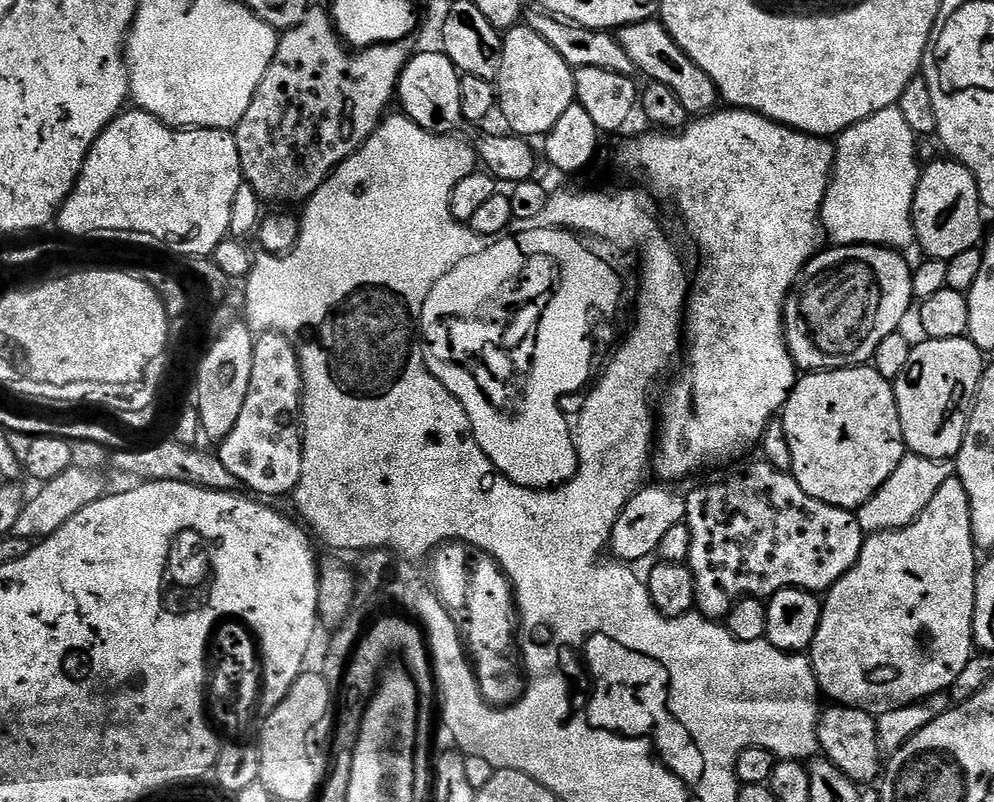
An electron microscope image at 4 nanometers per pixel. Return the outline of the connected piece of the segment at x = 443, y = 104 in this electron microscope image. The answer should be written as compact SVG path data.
M442 50L420 52L411 55L400 73L397 101L408 119L436 135L453 135L464 119L461 106L461 73Z

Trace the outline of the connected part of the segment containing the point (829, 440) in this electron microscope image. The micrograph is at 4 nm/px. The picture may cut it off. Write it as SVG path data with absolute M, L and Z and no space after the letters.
M857 366L855 368L833 368L822 372L810 372L801 375L796 381L796 387L788 396L782 409L782 419L786 430L786 442L790 442L790 458L792 459L792 477L810 494L810 498L818 498L818 502L826 502L830 506L838 506L849 510L858 510L872 497L877 490L894 474L894 470L903 462L906 449L904 435L902 434L902 422L896 405L896 390L893 381L882 378L882 374L876 372L872 366Z

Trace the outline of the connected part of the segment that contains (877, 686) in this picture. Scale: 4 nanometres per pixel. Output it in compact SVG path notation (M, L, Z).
M954 475L930 498L930 506L922 510L919 518L910 526L895 528L889 532L874 532L865 539L861 552L857 556L851 570L833 588L829 588L822 600L822 618L818 622L818 634L814 634L814 642L810 649L812 669L816 675L816 683L820 691L829 701L836 704L847 704L850 708L860 708L864 712L883 714L895 708L904 708L907 704L927 701L935 692L951 689L954 678L962 674L966 662L974 655L972 642L972 623L974 622L974 582L978 567L978 549L972 537L972 519L970 518L970 498L966 494L966 486Z

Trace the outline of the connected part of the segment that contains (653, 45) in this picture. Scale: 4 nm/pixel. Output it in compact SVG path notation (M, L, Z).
M653 18L637 24L627 24L619 29L618 39L622 50L630 54L633 67L639 71L641 68L648 75L649 81L670 86L670 90L678 94L682 106L686 106L689 117L699 118L717 111L722 97L714 82L708 77L706 70L702 70L702 66L694 63L682 50L682 46L674 42L674 38L659 19Z

